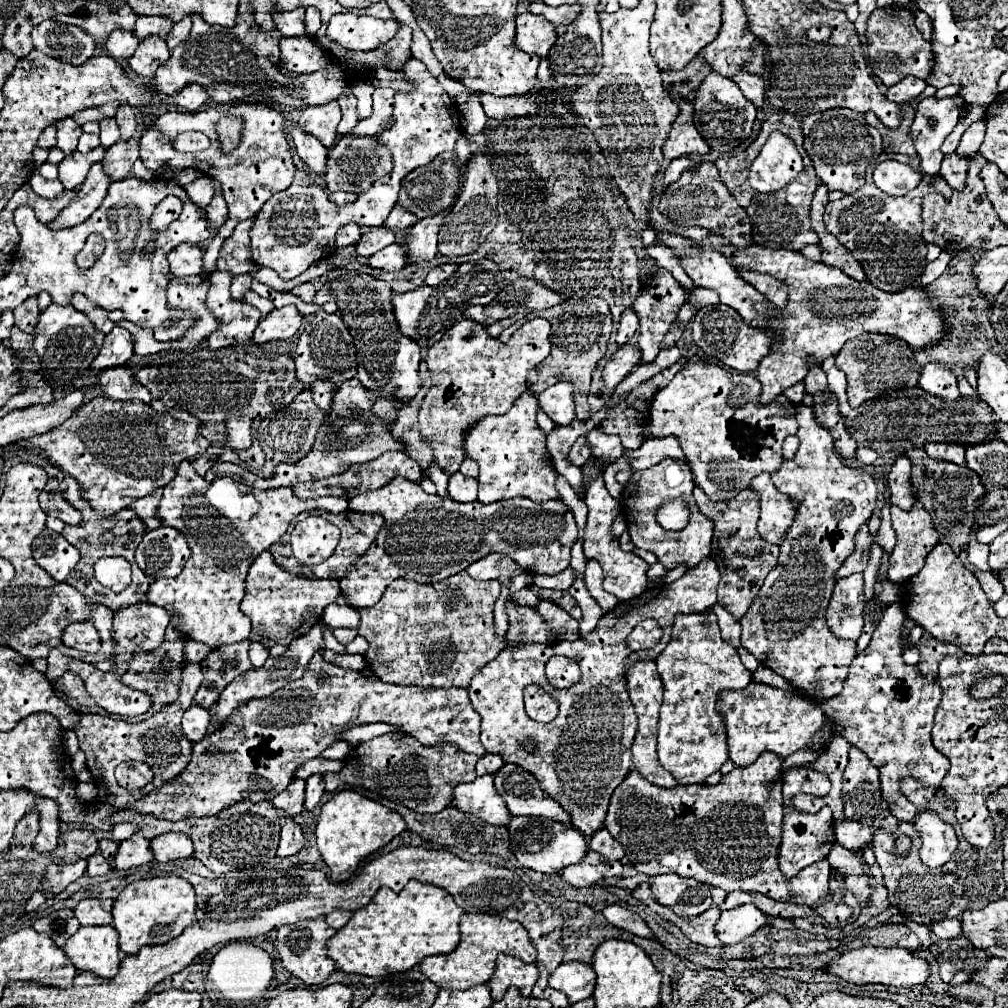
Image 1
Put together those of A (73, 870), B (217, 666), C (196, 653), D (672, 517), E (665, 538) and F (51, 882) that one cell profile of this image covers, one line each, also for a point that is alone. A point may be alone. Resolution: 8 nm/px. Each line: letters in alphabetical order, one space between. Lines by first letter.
A F
B
C
D
E

